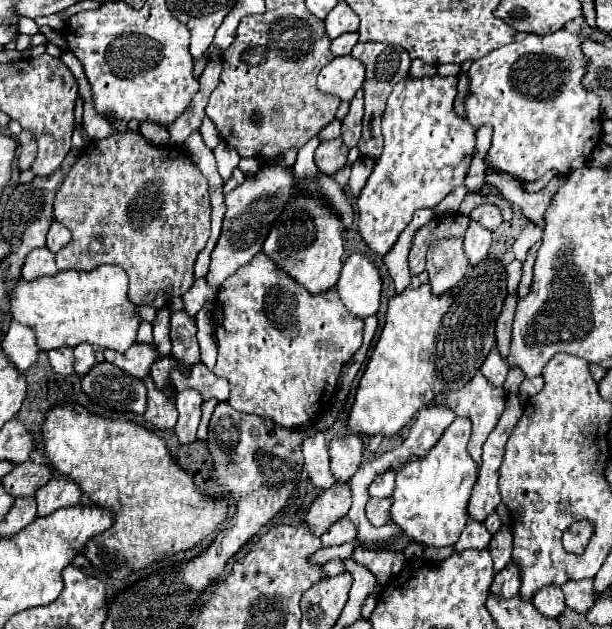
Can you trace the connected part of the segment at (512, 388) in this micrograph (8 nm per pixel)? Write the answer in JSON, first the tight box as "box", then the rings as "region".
{"box":[504,372,524,396],"region":[[[508,372],[508,378],[506,378],[506,382],[504,382],[506,394],[508,394],[508,396],[510,396],[510,394],[518,394],[518,386],[520,386],[522,380],[524,380],[522,372]]]}

